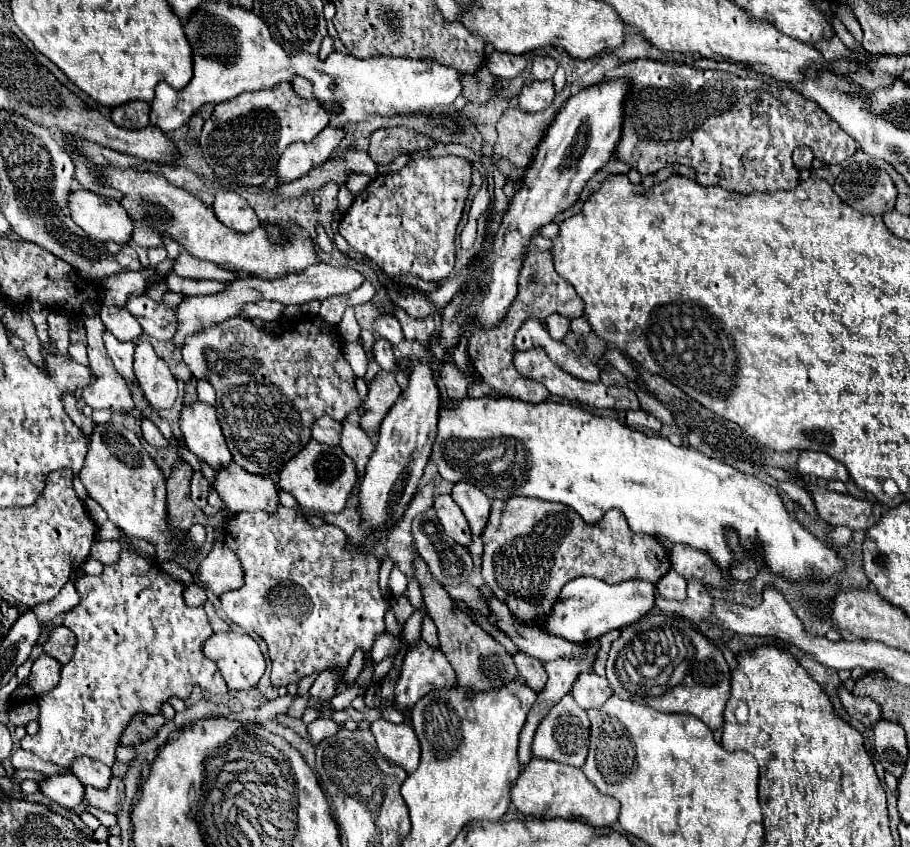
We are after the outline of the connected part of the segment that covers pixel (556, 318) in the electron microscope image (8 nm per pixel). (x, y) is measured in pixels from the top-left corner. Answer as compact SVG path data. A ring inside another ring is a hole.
M551 315L547 319L547 327L549 327L549 335L555 339L555 341L561 341L565 337L565 333L569 331L569 325L571 325L571 319L563 317L563 315Z

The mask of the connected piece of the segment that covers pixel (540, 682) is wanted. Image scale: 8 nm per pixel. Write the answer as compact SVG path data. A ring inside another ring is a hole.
M521 651L515 653L513 659L515 659L517 671L519 671L519 675L525 679L525 683L531 685L531 689L539 693L539 691L543 689L545 681L547 681L547 671L545 671L543 663L537 661L537 659L533 659L533 657L527 657L527 655L521 653Z

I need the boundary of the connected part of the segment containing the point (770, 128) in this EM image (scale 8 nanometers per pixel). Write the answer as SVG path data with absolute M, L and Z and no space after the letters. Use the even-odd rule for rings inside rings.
M651 59L625 61L605 75L605 79L617 77L627 77L631 91L625 103L623 135L615 151L621 161L635 167L641 175L657 173L669 163L681 163L697 171L695 181L703 187L719 185L737 193L781 191L793 189L799 183L797 169L791 161L793 149L809 147L813 155L827 165L837 165L857 151L855 139L843 133L837 121L831 121L819 105L803 101L799 93L791 93L787 87L763 85L763 81L755 81L753 77L735 77L727 71L703 71L693 65L671 65Z

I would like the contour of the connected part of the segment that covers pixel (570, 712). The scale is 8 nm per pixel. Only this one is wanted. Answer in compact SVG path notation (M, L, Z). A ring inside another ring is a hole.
M567 693L541 721L537 727L535 739L531 743L533 757L547 759L547 761L557 761L557 763L567 763L573 767L581 767L587 757L587 747L589 747L589 719L585 709L579 709L575 705L575 699L571 693Z

